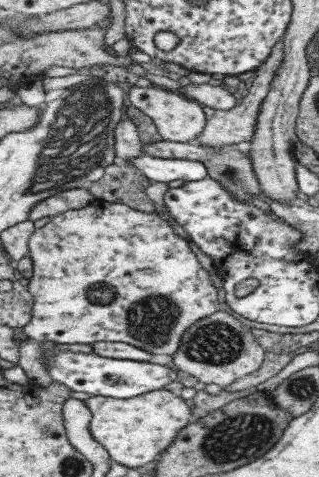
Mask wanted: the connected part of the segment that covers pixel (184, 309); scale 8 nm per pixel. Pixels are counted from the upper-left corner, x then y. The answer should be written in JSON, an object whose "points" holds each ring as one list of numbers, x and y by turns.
{"points":[[97,200,89,206,72,209,51,218,50,222,38,228,29,241,30,257,32,259,33,276,30,279,29,290,35,298,33,319,31,323,20,331,20,334,34,339,38,342,56,344,98,344,101,341,121,342,134,345,144,349,156,356,156,359,172,367,175,360,176,349,179,348,179,341,183,339,184,332,188,325,194,325,202,317,207,317,222,309,225,305,220,285,216,285,216,272,208,269,204,261,200,261,200,253,196,253,196,245,188,245,189,240,183,240,175,235,170,228,168,221,160,219,158,213,146,213,122,203,112,203,106,200]]}

